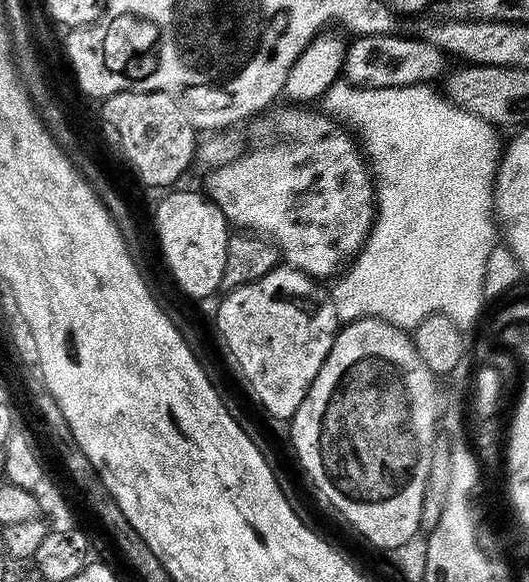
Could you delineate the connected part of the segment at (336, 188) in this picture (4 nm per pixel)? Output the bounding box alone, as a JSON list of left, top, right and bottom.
[208,107,376,281]

